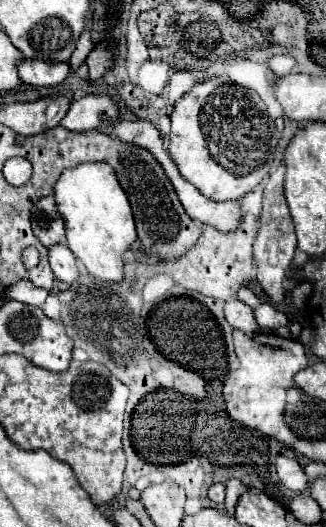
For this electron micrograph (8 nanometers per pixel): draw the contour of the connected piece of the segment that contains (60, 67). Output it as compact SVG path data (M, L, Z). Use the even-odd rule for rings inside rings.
M22 60L18 62L18 76L28 86L58 86L68 76L66 62L44 62L44 60Z

